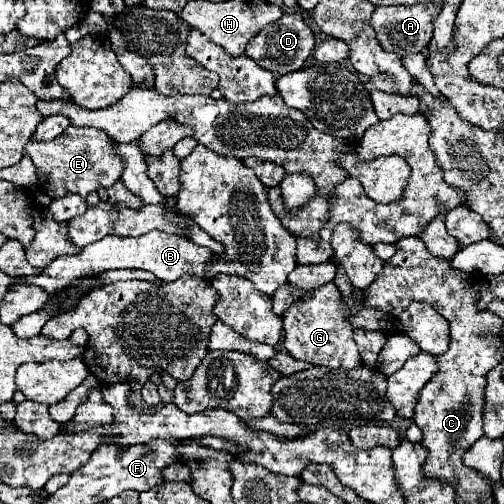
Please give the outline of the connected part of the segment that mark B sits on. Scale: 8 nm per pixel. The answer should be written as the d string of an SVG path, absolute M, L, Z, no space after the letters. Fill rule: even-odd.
M149 231L147 235L129 237L129 239L107 235L101 241L83 247L83 251L79 255L57 257L47 269L43 269L41 275L23 277L21 281L33 283L49 293L55 293L55 291L61 291L63 287L67 287L69 283L73 283L75 279L99 275L109 269L143 269L143 271L151 271L155 277L169 283L169 281L177 281L183 275L205 277L205 267L211 261L211 255L213 253L207 247L199 247L199 245L191 243L189 239L185 239L183 235L169 235L163 231Z

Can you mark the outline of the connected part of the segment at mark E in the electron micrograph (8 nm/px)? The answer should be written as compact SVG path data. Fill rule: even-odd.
M71 125L63 135L59 135L53 141L47 141L47 143L29 141L25 145L23 155L33 161L39 177L37 189L45 191L45 195L55 199L73 191L73 193L79 193L81 197L87 197L91 191L97 191L99 187L111 187L115 181L119 181L125 165L113 153L113 145L115 145L113 139L109 139L105 131Z

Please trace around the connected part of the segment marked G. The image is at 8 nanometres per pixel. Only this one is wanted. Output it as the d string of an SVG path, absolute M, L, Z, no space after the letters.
M325 283L309 295L309 299L301 299L287 307L281 315L283 319L283 347L293 359L307 361L311 365L325 365L325 367L345 367L355 369L361 365L361 357L357 353L353 341L353 329L349 327L347 309L341 303L341 293L333 283Z

